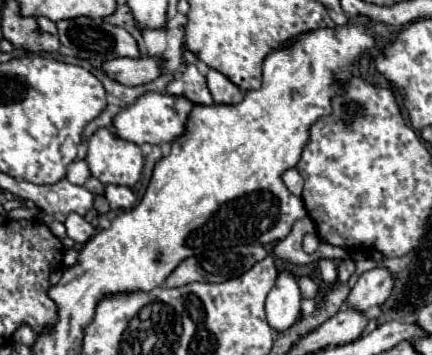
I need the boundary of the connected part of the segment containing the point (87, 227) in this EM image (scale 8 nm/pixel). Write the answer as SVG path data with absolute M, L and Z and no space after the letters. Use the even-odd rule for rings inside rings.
M71 213L69 217L67 217L67 221L65 221L65 227L67 227L67 237L71 237L75 243L79 243L79 245L83 245L83 243L87 243L93 235L95 235L95 227L89 223L89 221L85 221L81 215L77 215L77 213Z

